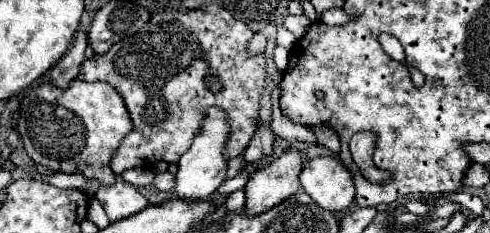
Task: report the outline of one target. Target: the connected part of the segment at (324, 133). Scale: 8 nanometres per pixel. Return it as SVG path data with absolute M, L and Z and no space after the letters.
M317 126L317 128L311 128L311 130L317 136L319 144L329 148L333 154L339 154L339 136L335 134L335 130L331 130L329 126Z

